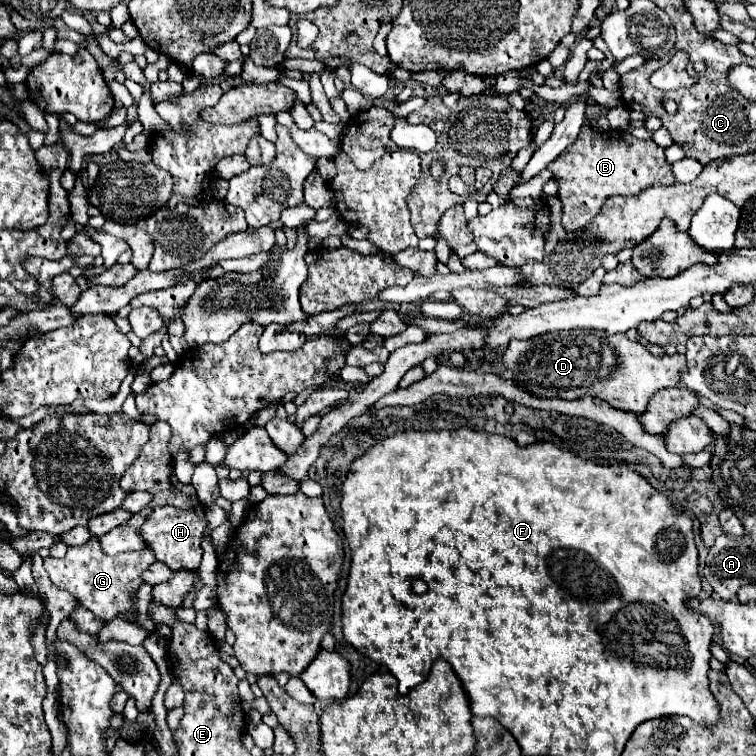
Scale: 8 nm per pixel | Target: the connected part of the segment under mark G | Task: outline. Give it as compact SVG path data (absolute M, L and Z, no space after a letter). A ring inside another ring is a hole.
M91 537L85 545L69 547L67 555L63 559L47 557L45 569L49 573L49 579L59 589L67 589L83 607L87 607L91 613L97 613L97 617L115 619L117 615L133 615L135 613L135 601L133 595L143 585L141 573L147 571L149 565L153 565L157 559L151 555L151 551L127 551L119 553L117 557L111 557L99 549L99 539Z

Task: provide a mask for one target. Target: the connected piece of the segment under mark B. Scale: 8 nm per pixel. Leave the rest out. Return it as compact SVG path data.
M583 127L575 143L561 153L549 167L559 187L559 199L563 203L561 225L567 233L583 229L601 209L603 201L611 195L639 195L651 185L673 185L671 165L665 161L665 149L653 139L637 139L627 131L611 129L609 133L593 127Z

